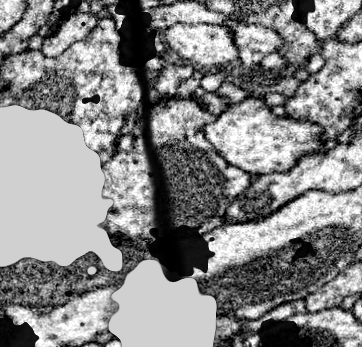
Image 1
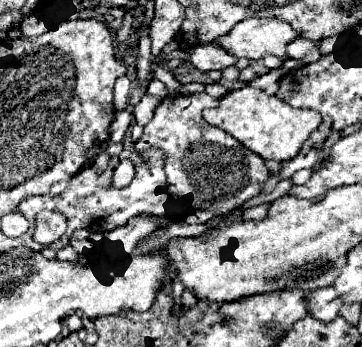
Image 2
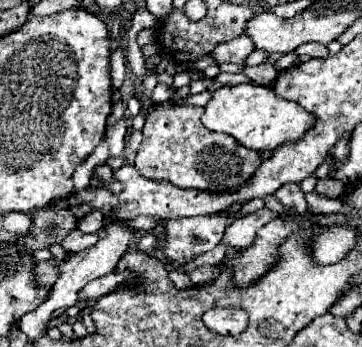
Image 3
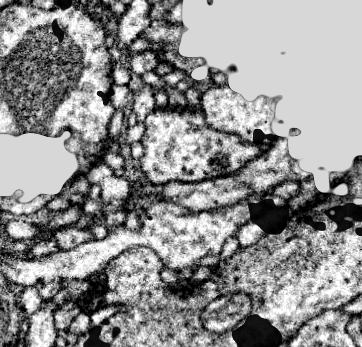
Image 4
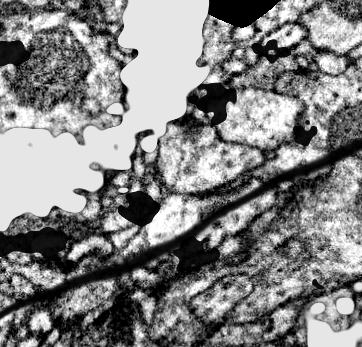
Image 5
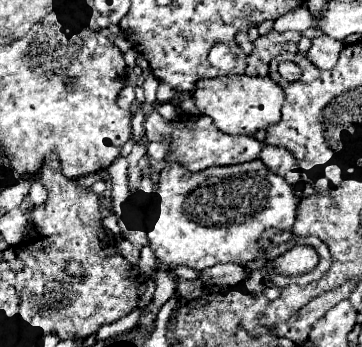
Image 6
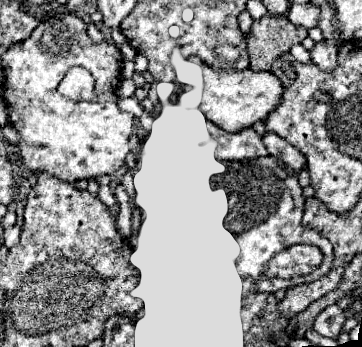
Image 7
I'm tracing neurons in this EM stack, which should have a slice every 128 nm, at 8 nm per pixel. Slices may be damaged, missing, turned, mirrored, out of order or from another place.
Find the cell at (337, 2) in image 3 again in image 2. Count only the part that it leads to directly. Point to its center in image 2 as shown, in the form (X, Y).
(253, 38)

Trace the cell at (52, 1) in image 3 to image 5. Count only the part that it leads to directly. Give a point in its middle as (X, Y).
(35, 1)

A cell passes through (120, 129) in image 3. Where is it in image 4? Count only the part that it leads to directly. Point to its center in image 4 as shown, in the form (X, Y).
(113, 159)

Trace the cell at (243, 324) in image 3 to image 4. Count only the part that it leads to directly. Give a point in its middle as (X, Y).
(228, 312)

